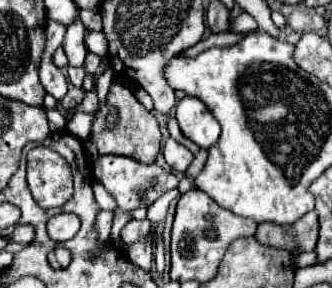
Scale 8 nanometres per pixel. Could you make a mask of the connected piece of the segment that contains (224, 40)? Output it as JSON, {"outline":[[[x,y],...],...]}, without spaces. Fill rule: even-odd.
{"outline":[[[230,32],[211,34],[207,39],[201,40],[195,46],[183,51],[182,54],[187,57],[195,57],[197,54],[203,52],[203,50],[209,49],[211,47],[226,47],[229,45],[234,45],[243,37],[243,34],[235,34]]]}

